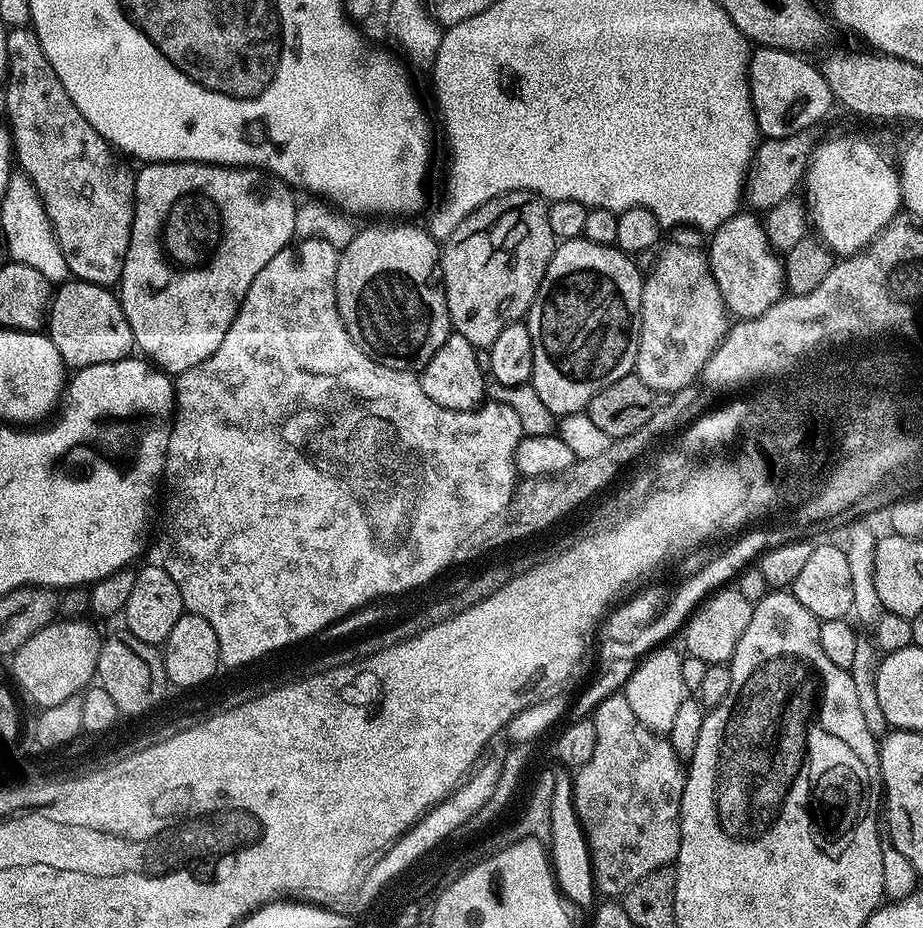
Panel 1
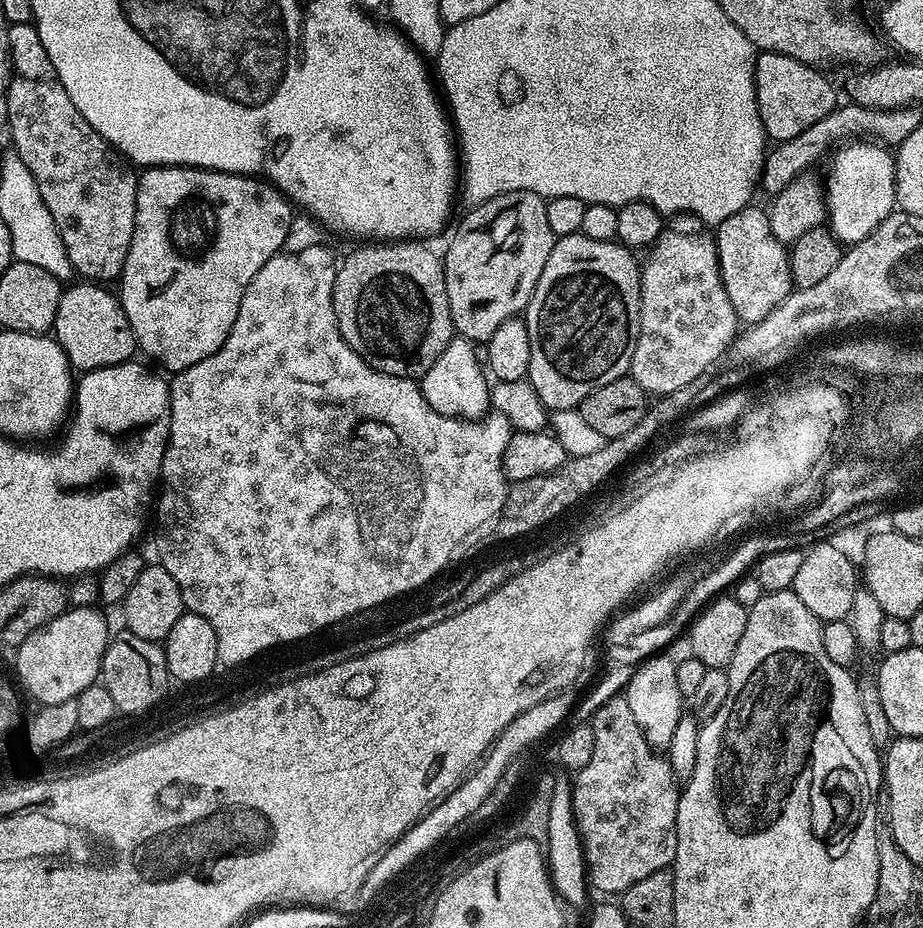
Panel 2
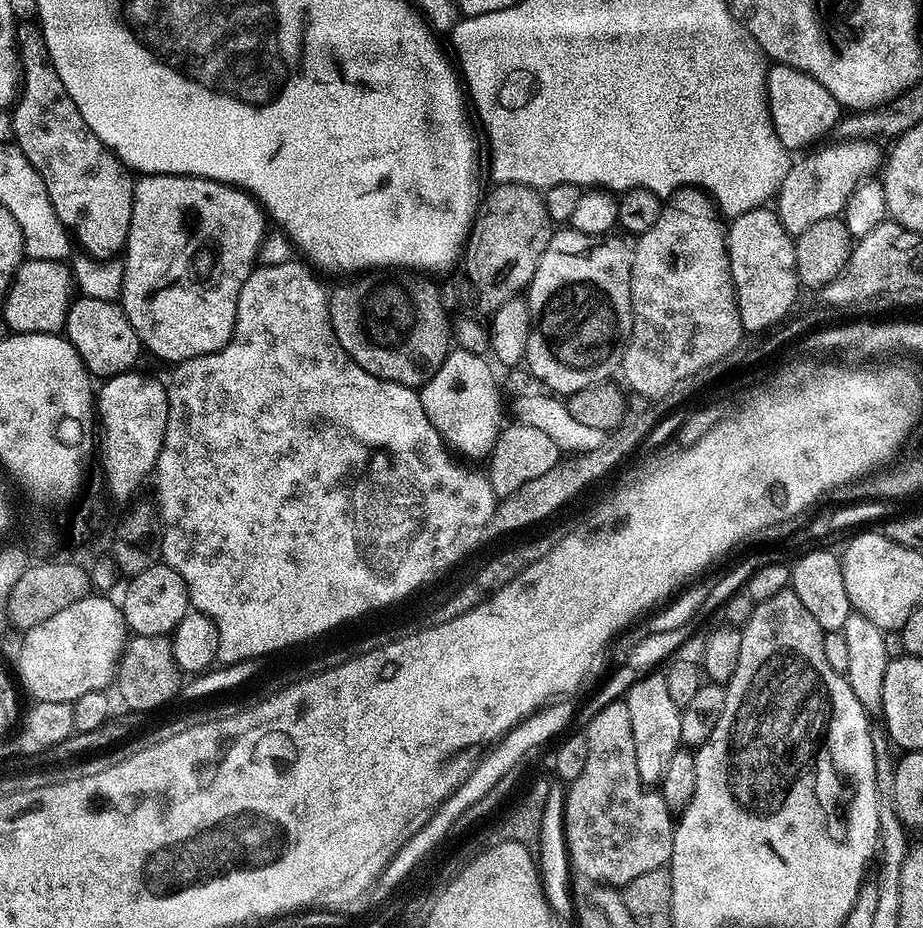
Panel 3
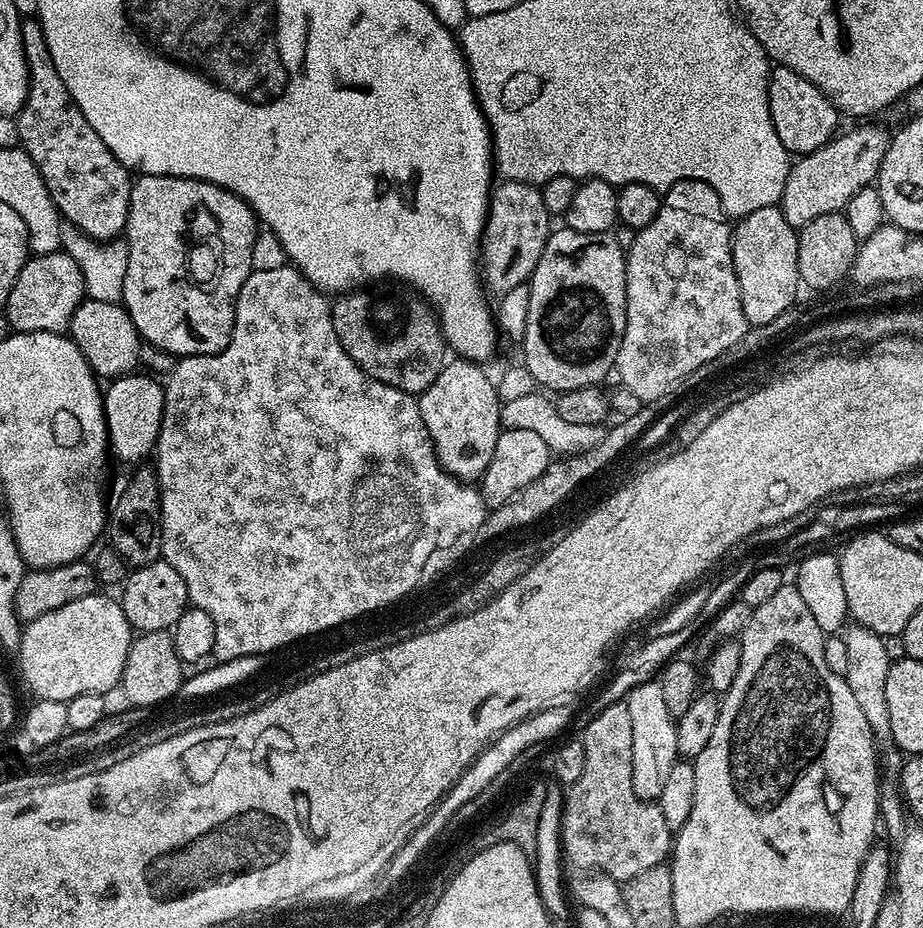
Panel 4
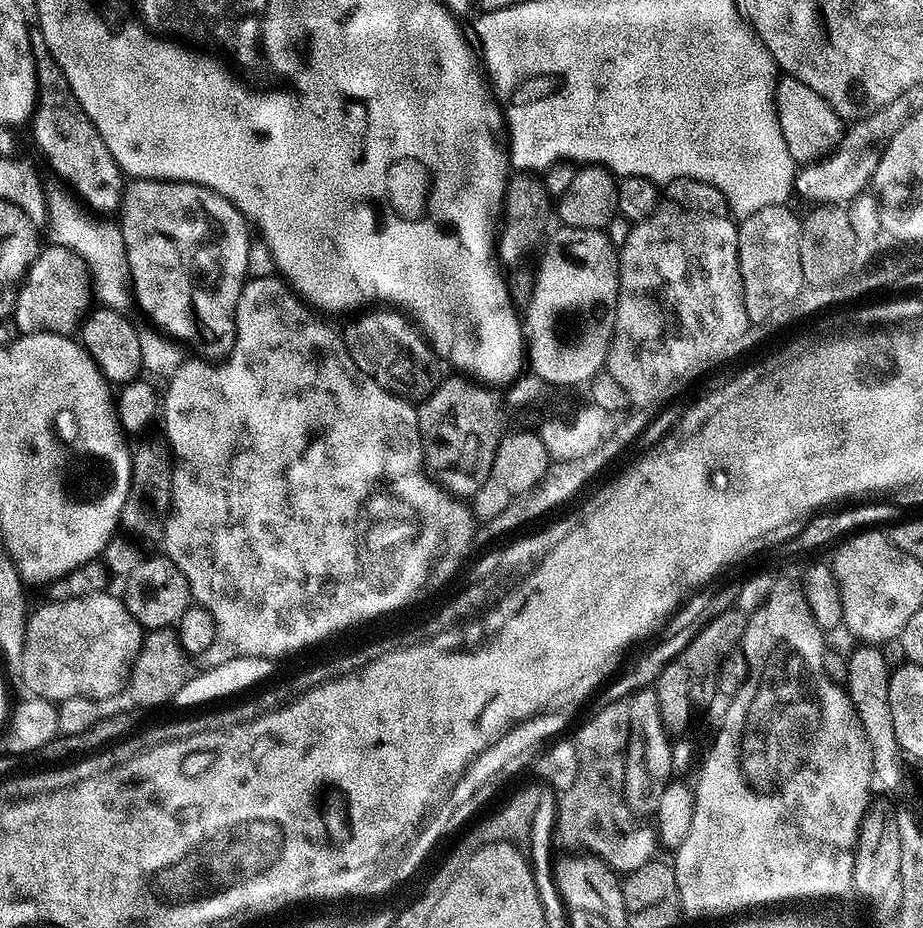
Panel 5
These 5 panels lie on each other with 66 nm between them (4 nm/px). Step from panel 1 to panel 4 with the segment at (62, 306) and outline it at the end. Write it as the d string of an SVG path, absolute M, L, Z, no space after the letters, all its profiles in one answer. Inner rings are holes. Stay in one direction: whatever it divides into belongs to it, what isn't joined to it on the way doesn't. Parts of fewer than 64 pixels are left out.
M85 298L74 310L70 338L86 358L97 377L119 378L137 371L142 341L123 303L110 303Z

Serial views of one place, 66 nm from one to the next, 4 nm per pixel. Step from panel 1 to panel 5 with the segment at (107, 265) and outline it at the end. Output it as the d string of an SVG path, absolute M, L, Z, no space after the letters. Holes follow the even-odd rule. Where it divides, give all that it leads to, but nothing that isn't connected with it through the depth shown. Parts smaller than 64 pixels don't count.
M33 27L28 37L36 67L36 111L31 118L30 129L41 154L58 175L73 184L73 191L83 201L89 200L93 204L93 209L115 209L126 183L120 167L110 154L102 134L98 134L94 122L90 122L78 98L70 90L70 82L66 82L62 66L58 66L54 54L50 54L50 46L46 46L40 27Z

